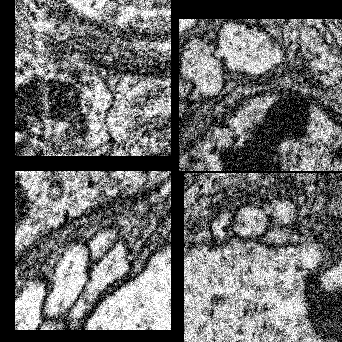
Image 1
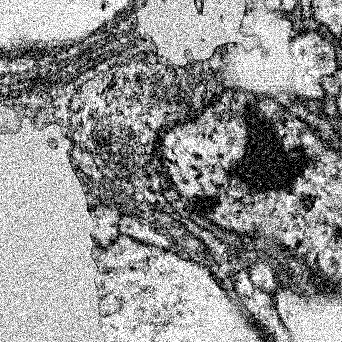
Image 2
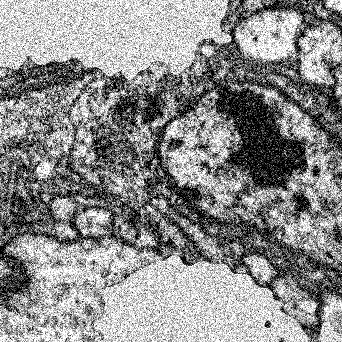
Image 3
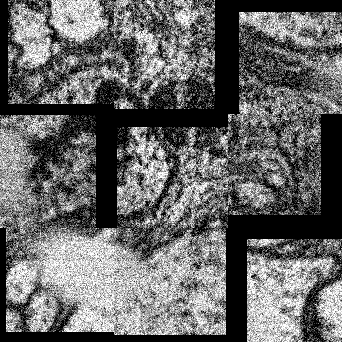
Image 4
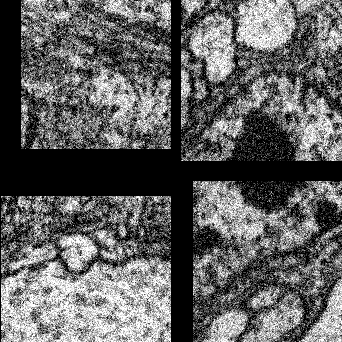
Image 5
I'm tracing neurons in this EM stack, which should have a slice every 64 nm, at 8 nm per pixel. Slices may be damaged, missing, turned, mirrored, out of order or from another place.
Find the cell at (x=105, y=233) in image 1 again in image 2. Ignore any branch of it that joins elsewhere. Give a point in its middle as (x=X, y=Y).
(x=261, y=274)

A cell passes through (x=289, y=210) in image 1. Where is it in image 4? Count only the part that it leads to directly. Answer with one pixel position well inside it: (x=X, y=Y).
(x=254, y=194)

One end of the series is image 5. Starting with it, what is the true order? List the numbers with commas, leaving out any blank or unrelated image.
5, 2, 3, 1, 4

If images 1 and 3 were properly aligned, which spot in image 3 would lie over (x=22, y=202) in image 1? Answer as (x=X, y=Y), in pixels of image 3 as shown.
(x=338, y=225)

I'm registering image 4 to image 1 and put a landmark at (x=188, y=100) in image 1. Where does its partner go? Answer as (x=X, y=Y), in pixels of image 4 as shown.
(x=18, y=70)

